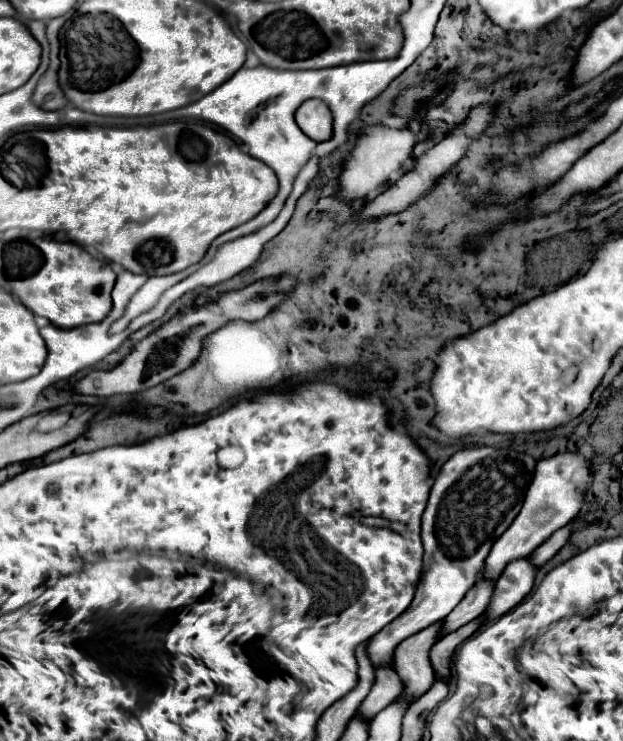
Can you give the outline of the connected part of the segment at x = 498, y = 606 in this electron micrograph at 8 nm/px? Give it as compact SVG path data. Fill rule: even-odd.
M530 558L512 560L496 580L494 598L490 602L490 608L486 610L486 618L494 620L518 606L524 596L532 590L536 570L538 568L530 562Z

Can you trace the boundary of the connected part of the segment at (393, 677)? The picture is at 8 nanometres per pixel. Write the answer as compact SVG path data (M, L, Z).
M394 666L376 668L376 682L374 682L370 694L366 696L366 700L362 702L362 706L358 708L358 714L366 716L366 720L374 718L376 712L380 712L388 704L392 704L398 698L398 694L402 694L402 690L404 690L404 684L402 684L398 672L394 670Z

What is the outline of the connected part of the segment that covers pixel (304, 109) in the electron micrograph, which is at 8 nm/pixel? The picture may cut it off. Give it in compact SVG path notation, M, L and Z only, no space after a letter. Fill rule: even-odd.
M306 100L298 106L294 120L298 128L314 142L324 142L332 136L332 114L322 100Z

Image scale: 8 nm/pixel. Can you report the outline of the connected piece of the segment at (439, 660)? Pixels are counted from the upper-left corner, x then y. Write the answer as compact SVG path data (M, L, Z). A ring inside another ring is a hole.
M484 616L480 618L474 618L470 624L464 624L462 628L450 632L446 638L438 640L434 644L434 650L430 650L430 658L432 658L432 668L436 674L442 674L444 680L448 680L448 674L450 674L450 658L454 654L454 650L458 648L458 644L462 644L466 638L470 638L476 630L480 630L484 626Z

